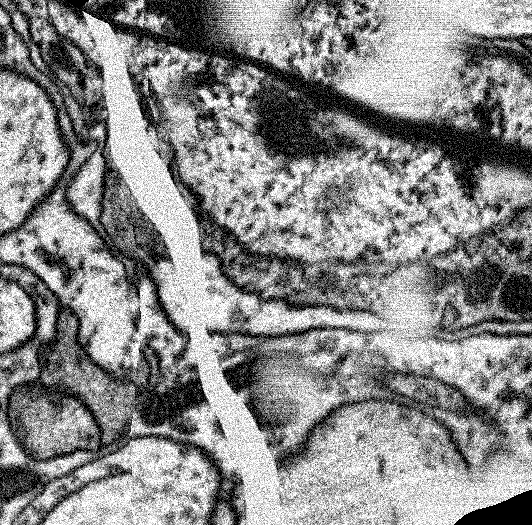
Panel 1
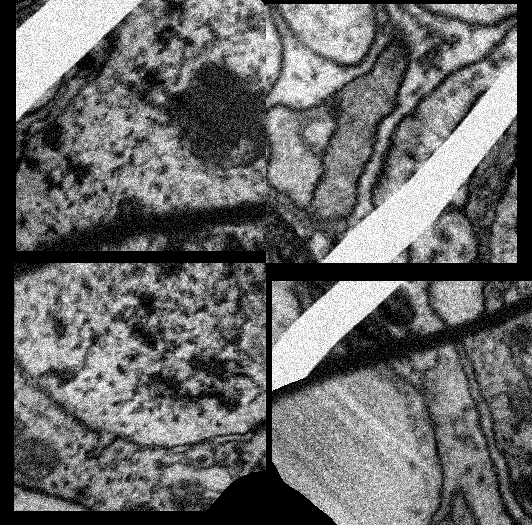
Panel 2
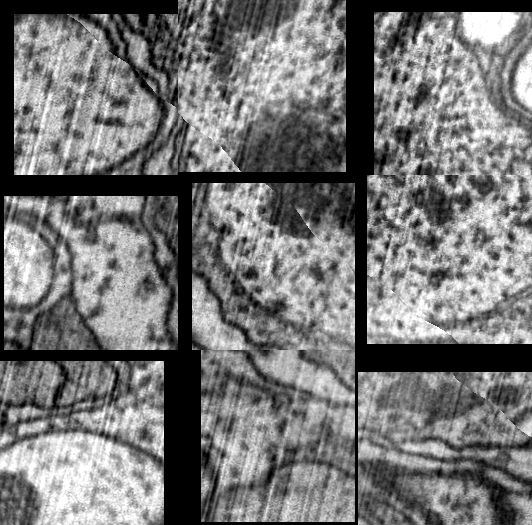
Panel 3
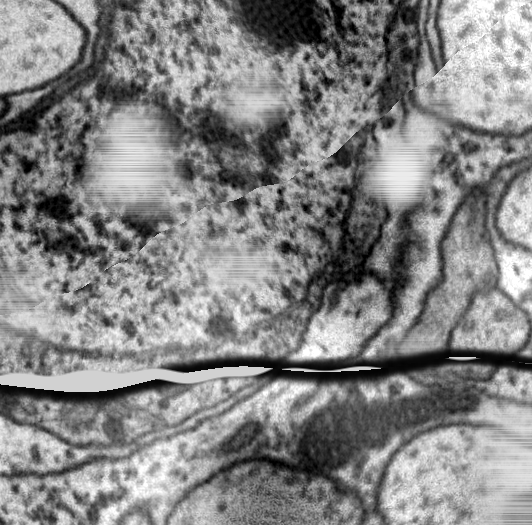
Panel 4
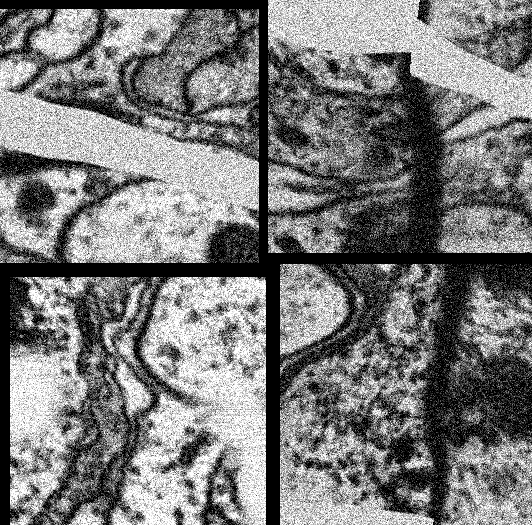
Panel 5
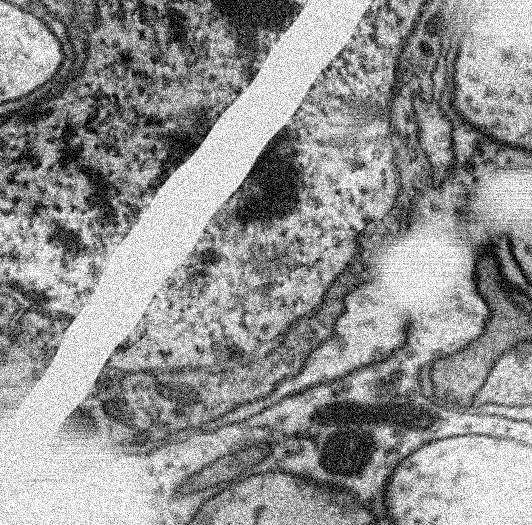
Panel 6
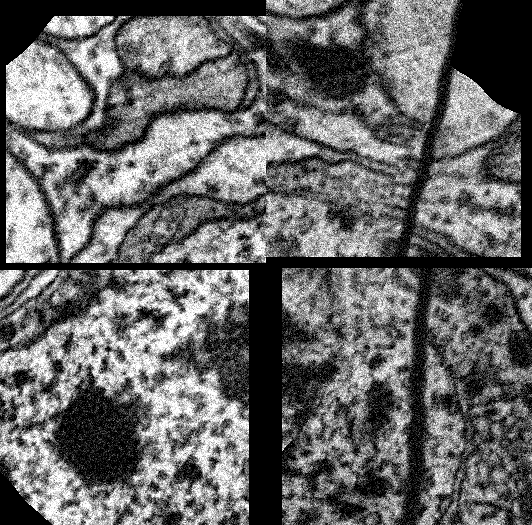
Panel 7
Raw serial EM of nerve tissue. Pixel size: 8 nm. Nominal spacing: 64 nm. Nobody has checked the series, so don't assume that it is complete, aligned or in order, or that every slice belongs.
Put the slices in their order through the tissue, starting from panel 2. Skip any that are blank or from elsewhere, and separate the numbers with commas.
2, 4, 7, 6, 1, 5, 3

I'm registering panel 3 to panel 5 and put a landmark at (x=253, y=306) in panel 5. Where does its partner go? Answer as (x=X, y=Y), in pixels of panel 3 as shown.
(x=40, y=75)

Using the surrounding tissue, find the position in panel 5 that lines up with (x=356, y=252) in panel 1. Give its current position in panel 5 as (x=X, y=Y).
(x=476, y=30)

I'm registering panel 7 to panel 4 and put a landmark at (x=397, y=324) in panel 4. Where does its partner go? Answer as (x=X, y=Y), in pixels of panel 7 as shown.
(x=216, y=126)

